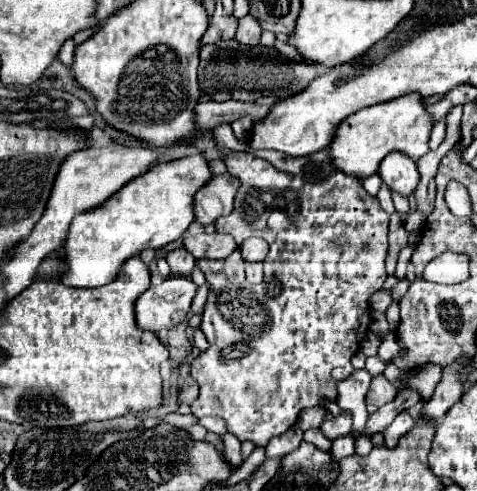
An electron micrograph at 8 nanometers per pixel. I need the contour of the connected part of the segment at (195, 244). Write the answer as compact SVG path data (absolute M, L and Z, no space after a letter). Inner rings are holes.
M199 233L199 235L187 235L183 239L185 249L195 257L195 259L225 259L229 257L229 253L235 251L237 243L233 241L231 235L223 235L223 233Z

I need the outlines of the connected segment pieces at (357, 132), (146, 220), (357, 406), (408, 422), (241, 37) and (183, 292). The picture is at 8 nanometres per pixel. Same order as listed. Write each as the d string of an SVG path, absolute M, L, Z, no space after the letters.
M417 93L405 95L405 99L393 99L393 103L381 103L381 107L357 111L357 115L351 115L341 123L341 131L337 131L333 147L329 147L333 163L337 163L339 171L365 179L377 173L381 159L391 151L403 151L417 161L429 151L429 135L433 129L433 121L429 117L425 97Z
M203 155L159 163L145 175L131 179L105 203L75 215L63 245L65 265L61 283L69 287L101 287L111 283L121 265L143 249L161 249L179 239L193 221L193 197L209 181L209 165Z
M359 369L353 371L353 375L341 383L339 387L339 395L337 395L337 405L341 409L353 411L353 431L361 431L367 423L367 409L365 409L365 395L369 391L373 375L367 369Z
M403 411L403 413L399 413L397 415L397 419L385 429L385 445L387 447L395 447L397 445L397 441L413 427L413 423L415 423L415 419L407 413L407 411Z
M249 15L249 17L239 19L239 29L237 29L235 39L245 45L259 45L261 33L263 33L263 29L259 27L259 21Z
M171 275L161 285L149 287L135 303L139 329L167 331L183 323L191 311L197 285L189 277Z

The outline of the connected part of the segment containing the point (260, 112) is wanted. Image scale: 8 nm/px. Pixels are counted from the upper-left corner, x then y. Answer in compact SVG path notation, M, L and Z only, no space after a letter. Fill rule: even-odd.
M207 101L207 103L197 103L195 107L195 125L205 131L213 129L221 123L233 123L235 119L249 115L251 119L263 119L269 113L269 107L257 105L257 103L243 103L243 101Z

